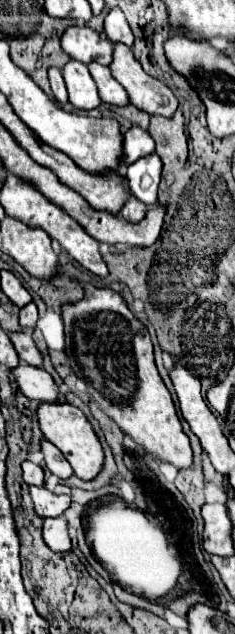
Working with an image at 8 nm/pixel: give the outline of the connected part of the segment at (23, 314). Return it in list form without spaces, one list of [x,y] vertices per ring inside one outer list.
[[[34,302],[26,304],[24,308],[20,308],[20,326],[22,328],[30,330],[30,328],[36,326],[36,322],[38,322],[38,308],[36,308]]]

